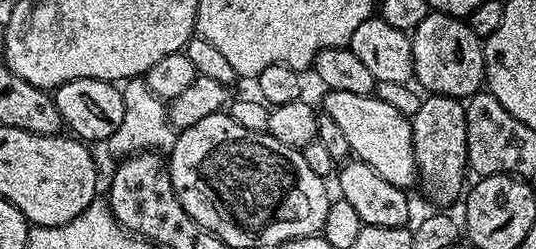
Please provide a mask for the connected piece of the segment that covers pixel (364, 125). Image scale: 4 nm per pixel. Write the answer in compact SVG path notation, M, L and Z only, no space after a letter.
M336 90L327 91L325 95L321 111L328 118L332 118L336 126L340 126L351 153L368 166L372 166L372 170L376 170L376 174L380 174L384 182L392 182L392 186L403 190L409 189L409 184L415 183L418 175L412 146L411 117L405 116L400 110L373 94L361 96L348 90Z

